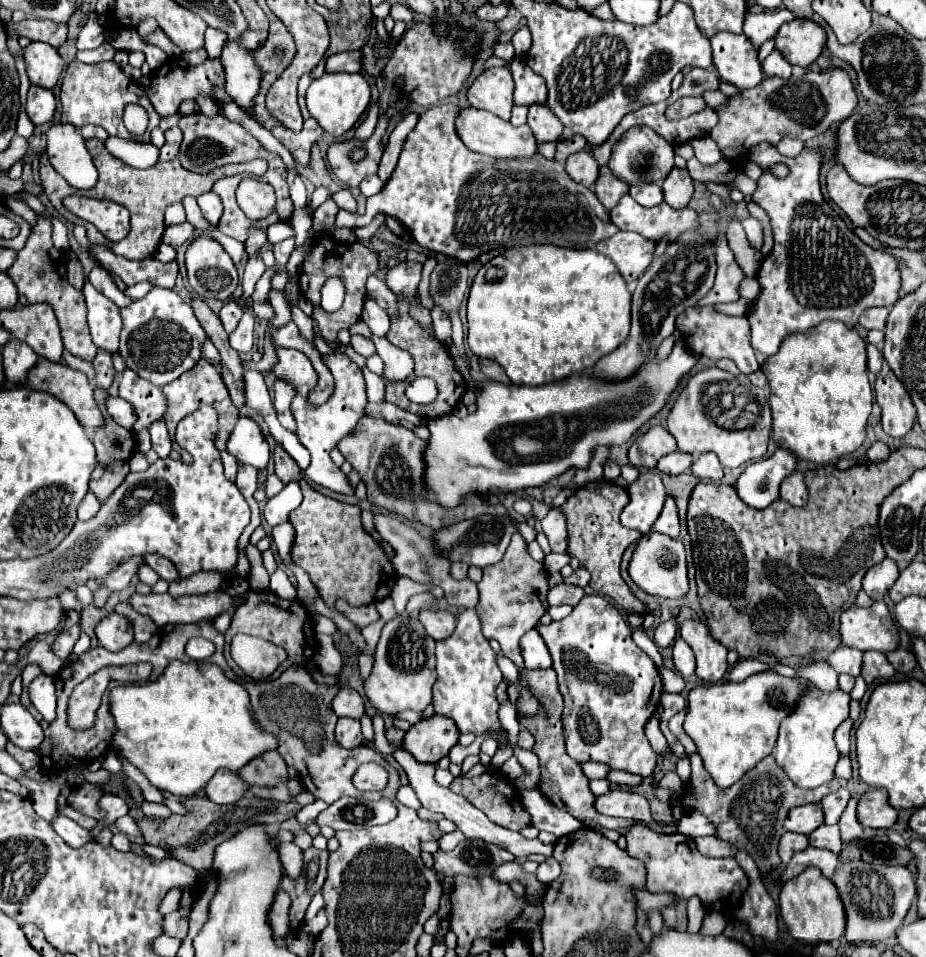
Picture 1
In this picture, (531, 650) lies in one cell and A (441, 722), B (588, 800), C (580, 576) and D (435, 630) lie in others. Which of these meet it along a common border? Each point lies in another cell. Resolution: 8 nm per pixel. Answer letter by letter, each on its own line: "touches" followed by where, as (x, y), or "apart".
A: apart
B: touches (538, 668)
C: apart
D: apart

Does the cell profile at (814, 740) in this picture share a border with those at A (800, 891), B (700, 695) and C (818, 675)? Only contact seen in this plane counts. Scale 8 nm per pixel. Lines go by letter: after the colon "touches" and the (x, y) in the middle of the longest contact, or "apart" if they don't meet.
A: apart
B: touches (787, 717)
C: touches (822, 688)

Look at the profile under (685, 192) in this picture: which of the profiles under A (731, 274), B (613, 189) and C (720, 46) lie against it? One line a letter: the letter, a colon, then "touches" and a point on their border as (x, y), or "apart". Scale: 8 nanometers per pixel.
A: apart
B: apart
C: apart

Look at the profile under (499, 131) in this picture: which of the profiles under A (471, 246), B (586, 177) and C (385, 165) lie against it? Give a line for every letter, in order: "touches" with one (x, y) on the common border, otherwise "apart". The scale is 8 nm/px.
A: touches (481, 153)
B: apart
C: apart

